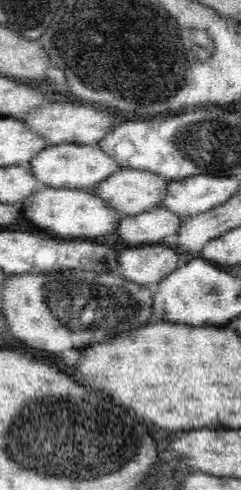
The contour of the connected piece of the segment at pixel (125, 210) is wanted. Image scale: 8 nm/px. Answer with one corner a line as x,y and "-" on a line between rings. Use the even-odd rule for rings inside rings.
121,168
88,190
108,207
124,215
135,215
157,208
164,198
168,180
148,171

